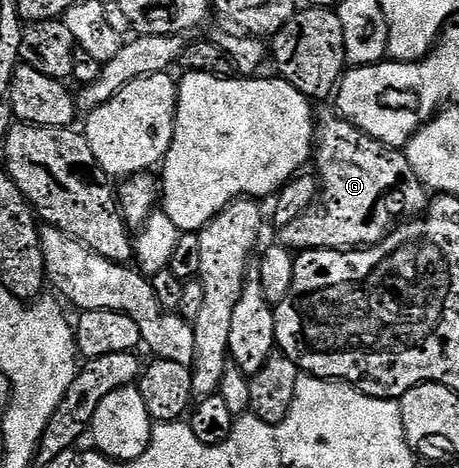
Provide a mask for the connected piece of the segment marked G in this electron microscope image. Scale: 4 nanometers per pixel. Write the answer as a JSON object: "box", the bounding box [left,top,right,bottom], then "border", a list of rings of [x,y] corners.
{"box":[277,113,428,252],"border":[[[337,113],[321,115],[316,126],[316,162],[320,175],[320,197],[292,224],[277,231],[277,241],[291,252],[304,250],[356,250],[374,248],[389,239],[391,232],[403,220],[414,220],[425,214],[428,187],[418,179],[418,173],[401,149],[386,146],[368,136],[358,126]]]}

